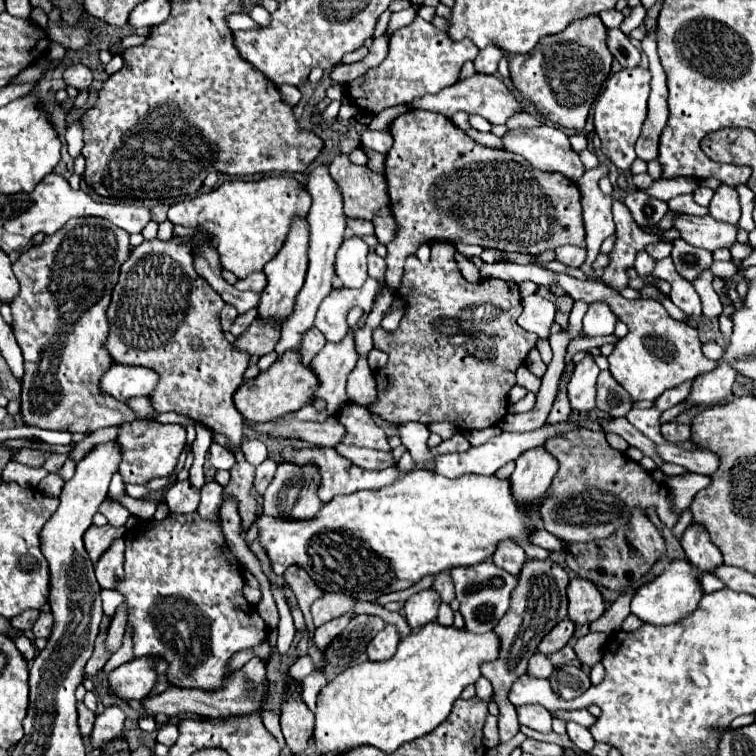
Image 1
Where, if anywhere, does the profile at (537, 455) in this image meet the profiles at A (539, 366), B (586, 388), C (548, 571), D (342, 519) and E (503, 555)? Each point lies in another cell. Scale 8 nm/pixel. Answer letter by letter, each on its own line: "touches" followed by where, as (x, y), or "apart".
A: apart
B: apart
C: apart
D: touches (516, 499)
E: apart

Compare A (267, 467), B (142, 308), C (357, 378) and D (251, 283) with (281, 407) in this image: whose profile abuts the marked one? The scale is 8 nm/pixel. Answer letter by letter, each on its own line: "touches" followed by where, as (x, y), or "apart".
A: apart
B: touches (235, 405)
C: apart
D: apart

